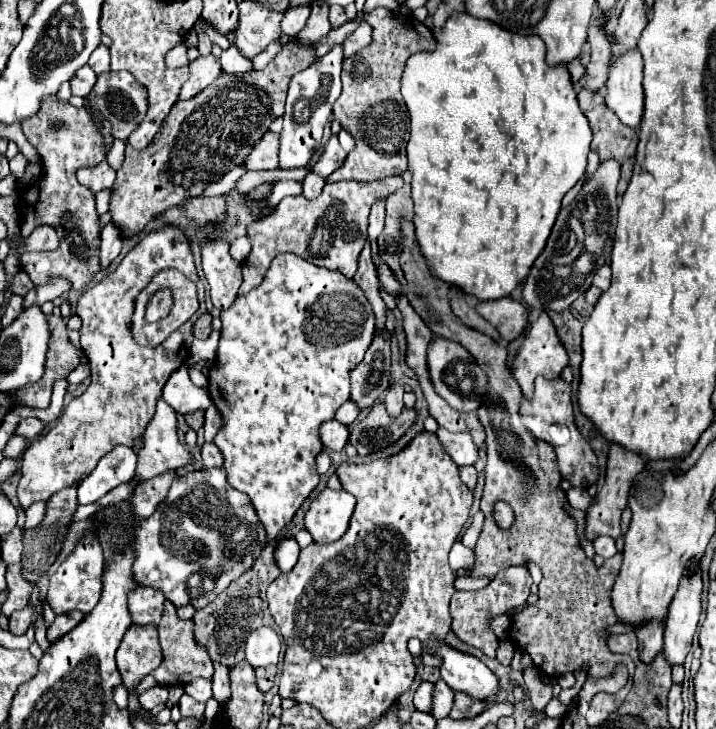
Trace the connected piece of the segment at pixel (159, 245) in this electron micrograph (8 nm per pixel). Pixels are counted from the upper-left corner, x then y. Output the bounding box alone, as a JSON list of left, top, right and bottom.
[17,226,206,510]

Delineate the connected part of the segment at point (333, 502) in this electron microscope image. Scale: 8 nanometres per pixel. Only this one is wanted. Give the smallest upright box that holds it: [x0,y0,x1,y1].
[305,490,355,544]

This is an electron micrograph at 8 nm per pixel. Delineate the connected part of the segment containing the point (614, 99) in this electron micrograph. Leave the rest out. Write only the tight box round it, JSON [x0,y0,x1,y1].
[605,50,643,134]

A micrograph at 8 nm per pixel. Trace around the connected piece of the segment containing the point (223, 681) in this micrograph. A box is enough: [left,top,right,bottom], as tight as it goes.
[213,664,231,706]

